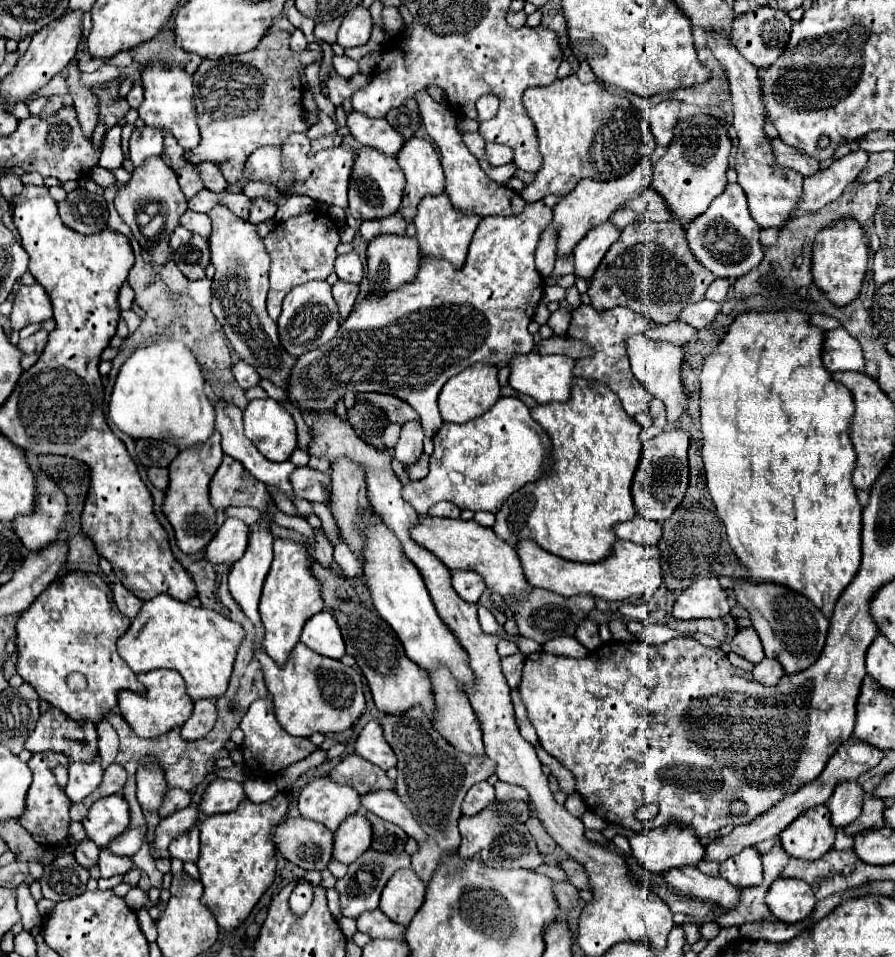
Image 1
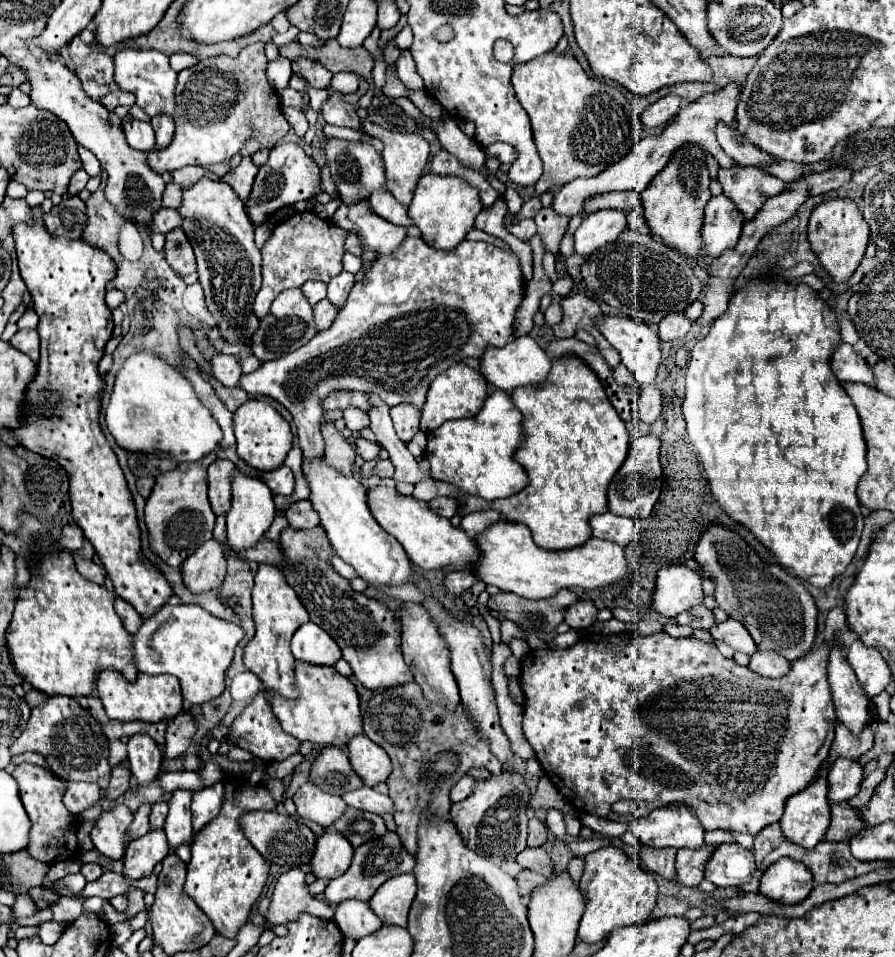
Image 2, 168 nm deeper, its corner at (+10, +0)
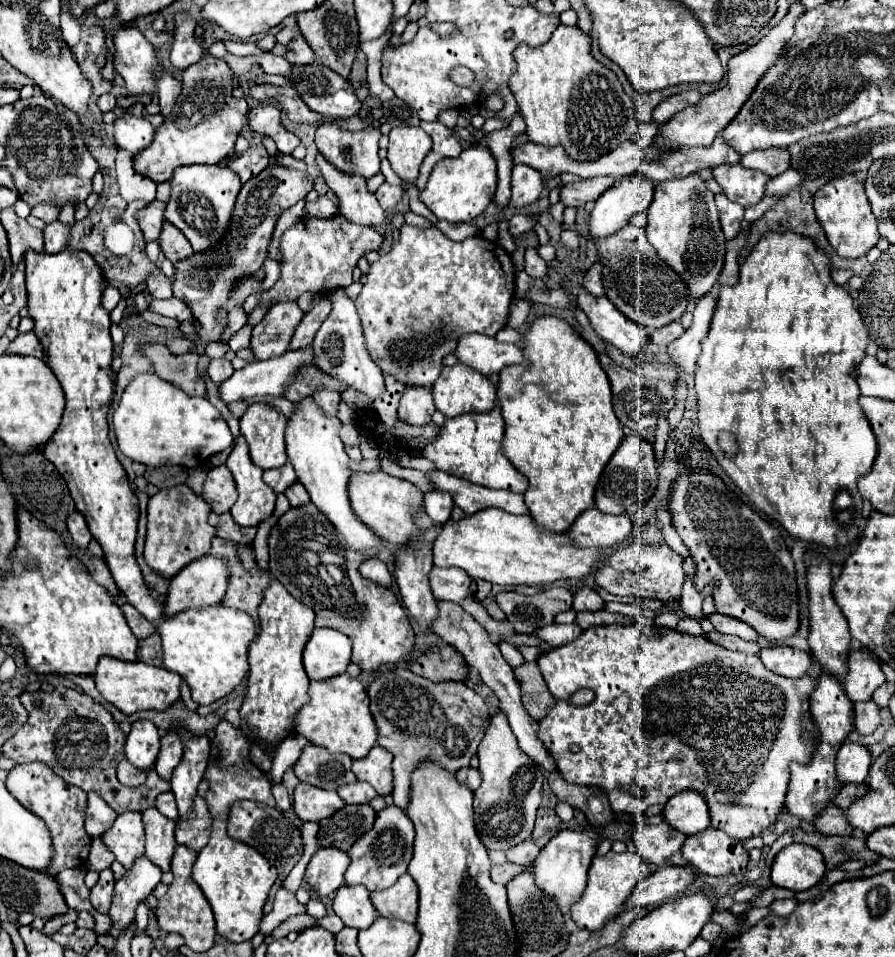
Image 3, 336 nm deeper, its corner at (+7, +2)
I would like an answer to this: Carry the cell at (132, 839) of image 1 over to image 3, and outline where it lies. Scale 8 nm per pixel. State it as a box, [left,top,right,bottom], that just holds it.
[156,791,178,819]

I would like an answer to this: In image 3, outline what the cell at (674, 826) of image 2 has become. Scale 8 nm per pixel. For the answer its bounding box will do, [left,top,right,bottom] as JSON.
[664,791,710,835]

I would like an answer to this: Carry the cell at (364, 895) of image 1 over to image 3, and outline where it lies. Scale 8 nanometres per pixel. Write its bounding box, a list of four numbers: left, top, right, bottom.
[346,797,414,891]

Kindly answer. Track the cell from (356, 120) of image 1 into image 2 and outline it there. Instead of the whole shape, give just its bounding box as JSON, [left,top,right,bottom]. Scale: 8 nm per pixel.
[321,93,361,131]

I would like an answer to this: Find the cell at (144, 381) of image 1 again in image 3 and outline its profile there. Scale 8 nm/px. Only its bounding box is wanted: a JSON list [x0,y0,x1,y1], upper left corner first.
[112,371,234,469]

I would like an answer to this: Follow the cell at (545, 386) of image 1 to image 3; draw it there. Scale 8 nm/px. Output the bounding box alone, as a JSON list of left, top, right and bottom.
[454,333,522,375]

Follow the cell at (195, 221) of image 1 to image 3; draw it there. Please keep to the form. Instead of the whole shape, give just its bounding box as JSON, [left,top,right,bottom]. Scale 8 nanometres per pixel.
[136,201,164,241]

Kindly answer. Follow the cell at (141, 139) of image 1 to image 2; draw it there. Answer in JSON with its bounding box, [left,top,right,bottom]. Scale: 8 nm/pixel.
[123,119,155,153]

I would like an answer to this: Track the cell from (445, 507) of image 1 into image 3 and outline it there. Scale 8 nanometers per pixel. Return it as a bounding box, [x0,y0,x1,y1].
[424,491,452,523]

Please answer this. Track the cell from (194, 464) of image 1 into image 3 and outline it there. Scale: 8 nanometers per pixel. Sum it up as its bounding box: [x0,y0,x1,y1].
[144,485,214,579]

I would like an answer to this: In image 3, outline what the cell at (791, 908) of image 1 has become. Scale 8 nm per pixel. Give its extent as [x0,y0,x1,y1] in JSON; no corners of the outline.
[772,845,826,891]

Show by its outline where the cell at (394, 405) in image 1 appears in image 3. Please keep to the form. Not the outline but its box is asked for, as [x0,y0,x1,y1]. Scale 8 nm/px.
[284,365,348,403]

